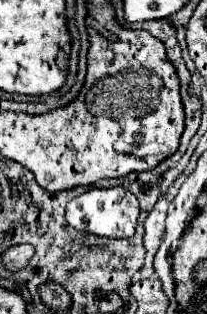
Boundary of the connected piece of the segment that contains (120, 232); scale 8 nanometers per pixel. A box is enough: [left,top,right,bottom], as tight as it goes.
[66,187,138,239]

